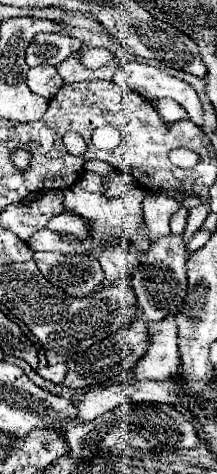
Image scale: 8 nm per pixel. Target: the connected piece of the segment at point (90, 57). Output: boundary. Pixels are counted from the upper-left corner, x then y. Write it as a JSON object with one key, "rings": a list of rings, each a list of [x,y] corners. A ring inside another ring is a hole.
{"rings":[[[80,48],[76,56],[84,68],[100,68],[112,58],[106,48]]]}

